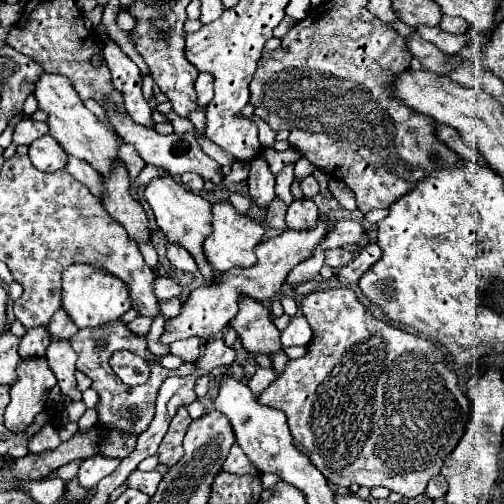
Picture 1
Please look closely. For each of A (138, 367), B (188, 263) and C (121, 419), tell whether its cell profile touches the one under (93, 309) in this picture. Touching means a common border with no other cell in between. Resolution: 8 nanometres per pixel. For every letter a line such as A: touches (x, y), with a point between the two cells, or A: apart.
A: apart
B: apart
C: touches (98, 325)

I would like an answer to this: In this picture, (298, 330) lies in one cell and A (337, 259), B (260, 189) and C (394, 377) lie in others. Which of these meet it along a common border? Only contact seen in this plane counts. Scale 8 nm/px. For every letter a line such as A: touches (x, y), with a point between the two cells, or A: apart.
A: apart
B: apart
C: touches (309, 326)

